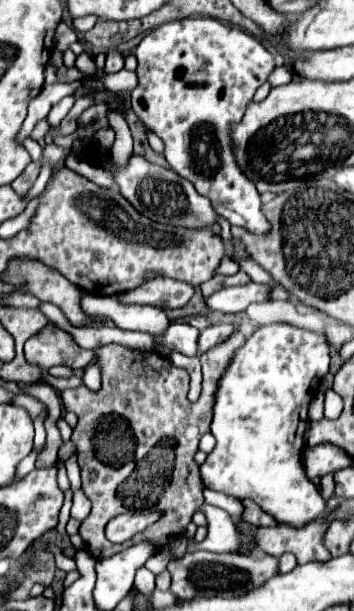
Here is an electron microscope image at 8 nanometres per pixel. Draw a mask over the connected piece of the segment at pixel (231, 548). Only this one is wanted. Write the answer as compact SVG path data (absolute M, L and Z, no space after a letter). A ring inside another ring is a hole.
M204 503L199 510L206 515L208 535L202 543L194 543L194 539L190 539L188 553L194 553L196 549L246 553L246 549L242 547L242 541L240 541L240 533L232 525L232 517L224 509Z

